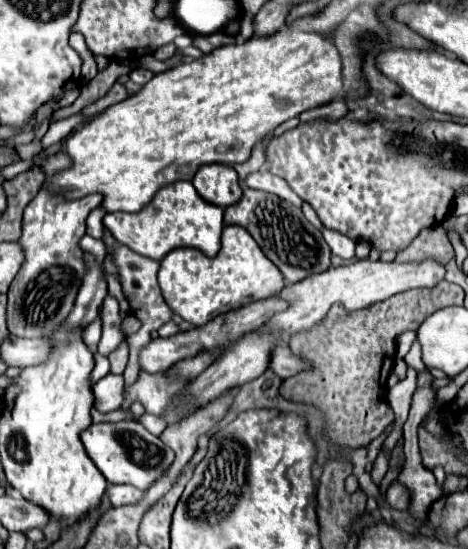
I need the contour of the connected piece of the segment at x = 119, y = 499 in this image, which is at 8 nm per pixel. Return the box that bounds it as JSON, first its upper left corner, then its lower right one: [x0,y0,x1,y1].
[108,485,144,507]

